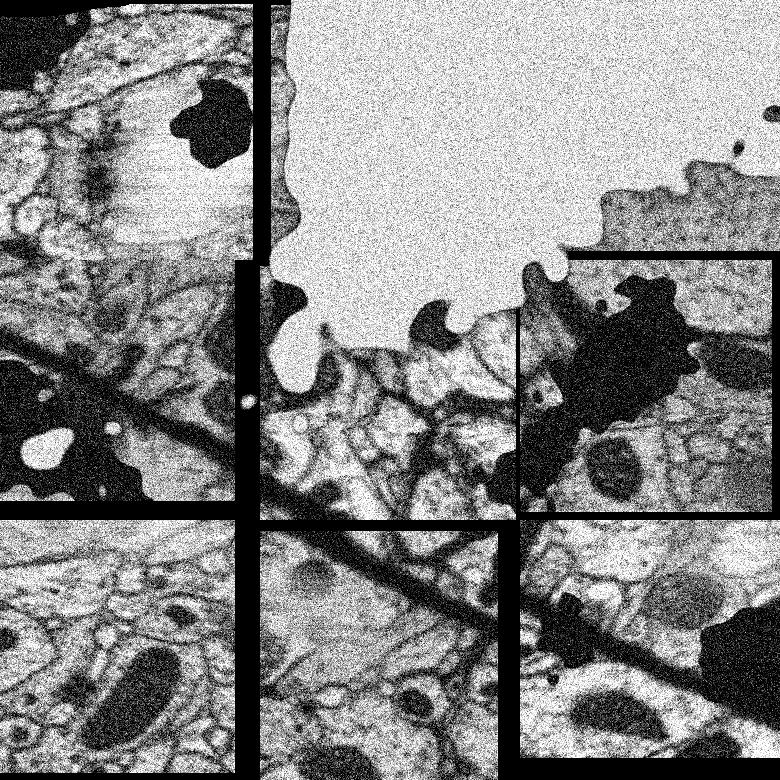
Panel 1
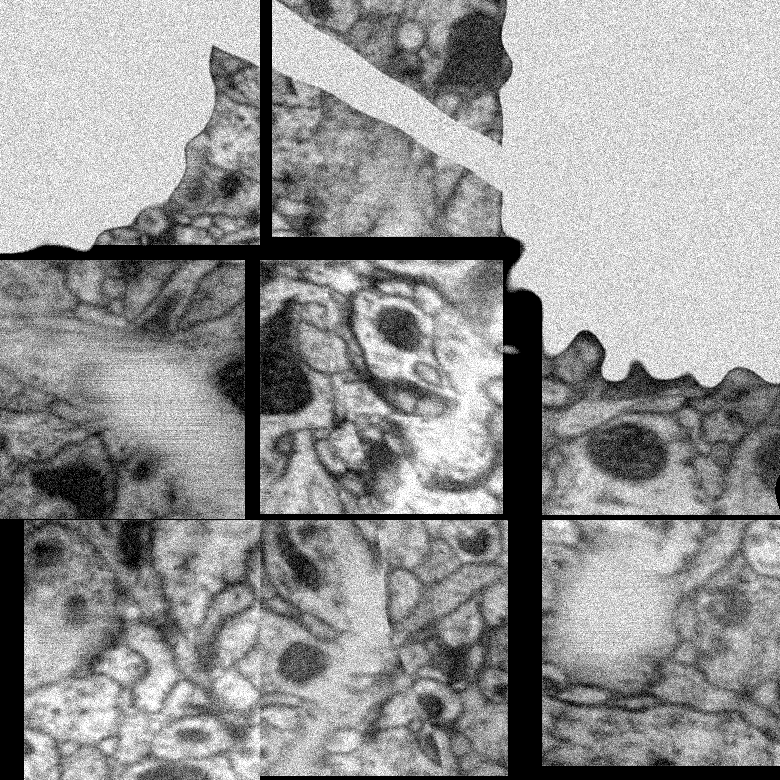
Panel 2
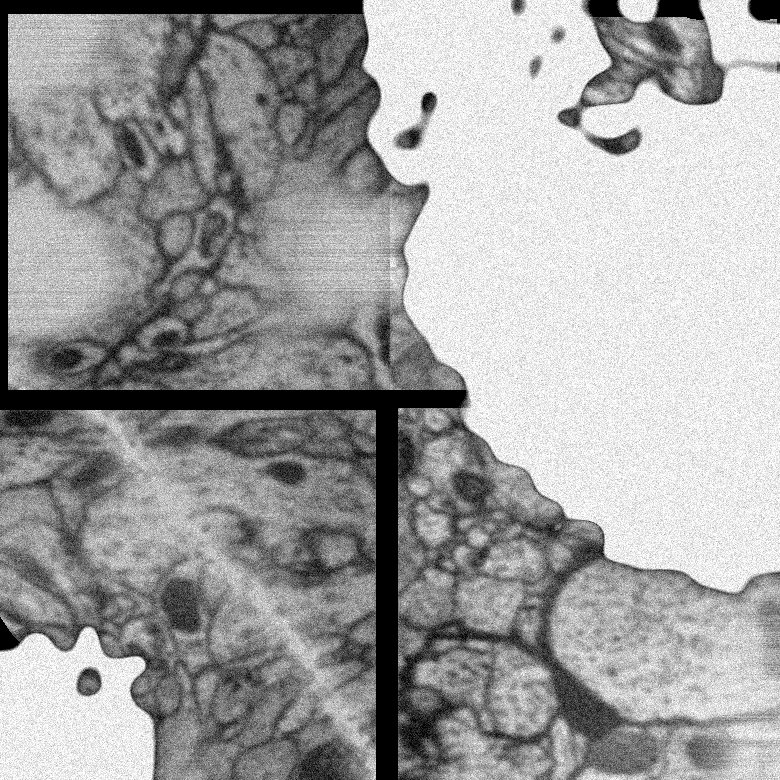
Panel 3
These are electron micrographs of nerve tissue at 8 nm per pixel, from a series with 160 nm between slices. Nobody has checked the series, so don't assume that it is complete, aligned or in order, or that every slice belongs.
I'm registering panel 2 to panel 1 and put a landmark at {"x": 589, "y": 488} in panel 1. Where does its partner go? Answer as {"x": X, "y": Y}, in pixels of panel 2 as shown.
{"x": 600, "y": 467}

